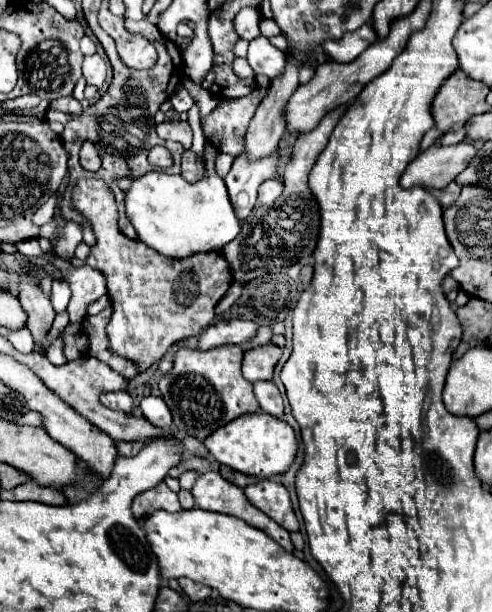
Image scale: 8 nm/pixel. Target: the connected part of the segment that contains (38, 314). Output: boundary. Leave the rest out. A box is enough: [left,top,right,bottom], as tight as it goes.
[19,268,55,352]

